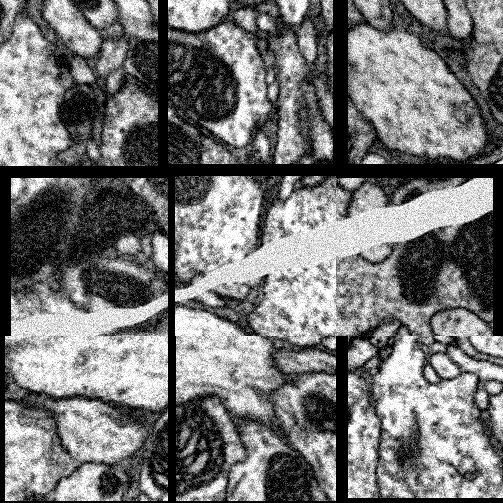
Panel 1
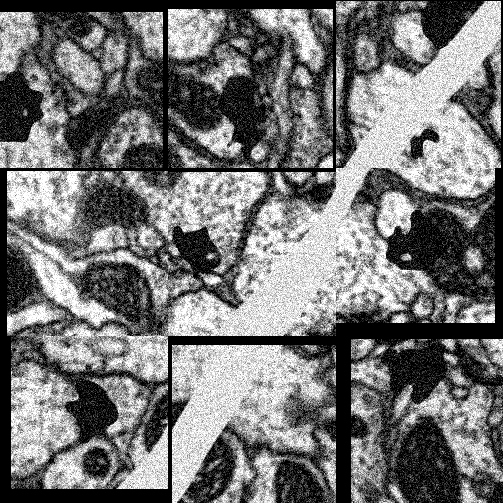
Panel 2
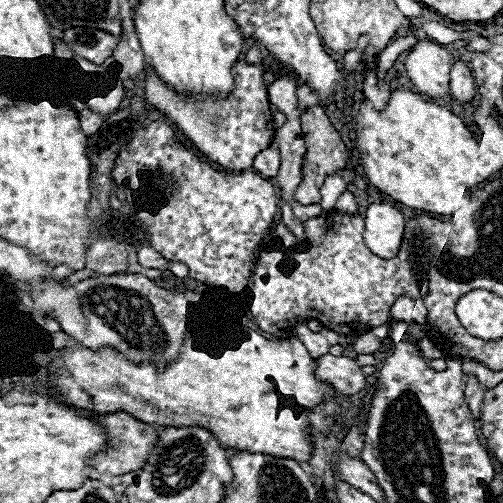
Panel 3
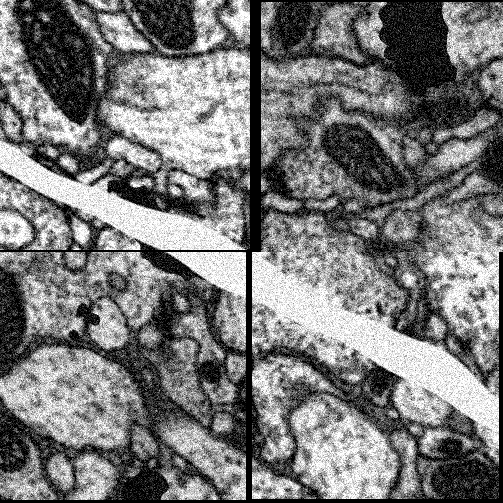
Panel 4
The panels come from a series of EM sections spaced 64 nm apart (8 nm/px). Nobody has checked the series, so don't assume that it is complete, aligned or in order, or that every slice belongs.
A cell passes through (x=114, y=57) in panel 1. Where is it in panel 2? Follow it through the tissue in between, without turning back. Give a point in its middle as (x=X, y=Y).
(x=115, y=49)

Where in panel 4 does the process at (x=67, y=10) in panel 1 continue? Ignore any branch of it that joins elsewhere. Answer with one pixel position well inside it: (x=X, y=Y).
(x=415, y=401)

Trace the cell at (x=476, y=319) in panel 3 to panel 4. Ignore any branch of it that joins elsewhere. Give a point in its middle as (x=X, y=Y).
(x=12, y=230)

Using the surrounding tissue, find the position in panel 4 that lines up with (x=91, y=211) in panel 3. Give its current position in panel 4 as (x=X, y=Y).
(x=418, y=254)

